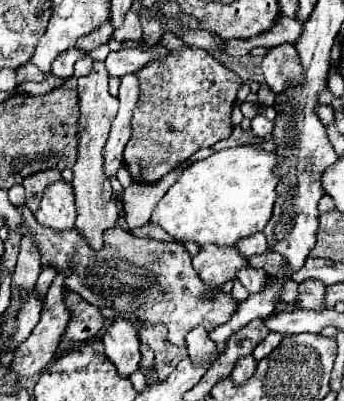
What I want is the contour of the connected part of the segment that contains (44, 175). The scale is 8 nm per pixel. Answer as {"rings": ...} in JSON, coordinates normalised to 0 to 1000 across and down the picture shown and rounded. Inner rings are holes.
{"rings":[[[148,419],[102,429],[84,444],[73,444],[67,449],[67,469],[78,479],[78,519],[90,519],[102,529],[113,504],[119,504],[119,484],[125,484],[131,464],[142,454],[166,454],[166,449],[177,449],[177,429],[172,424],[148,424]]]}

